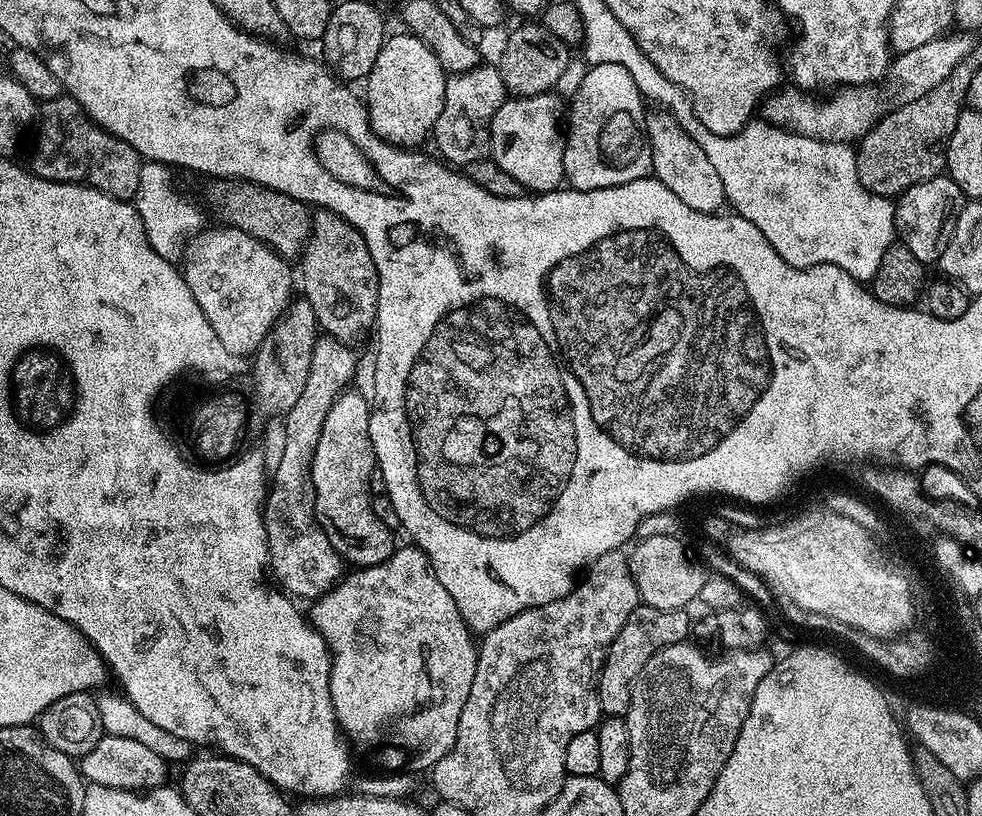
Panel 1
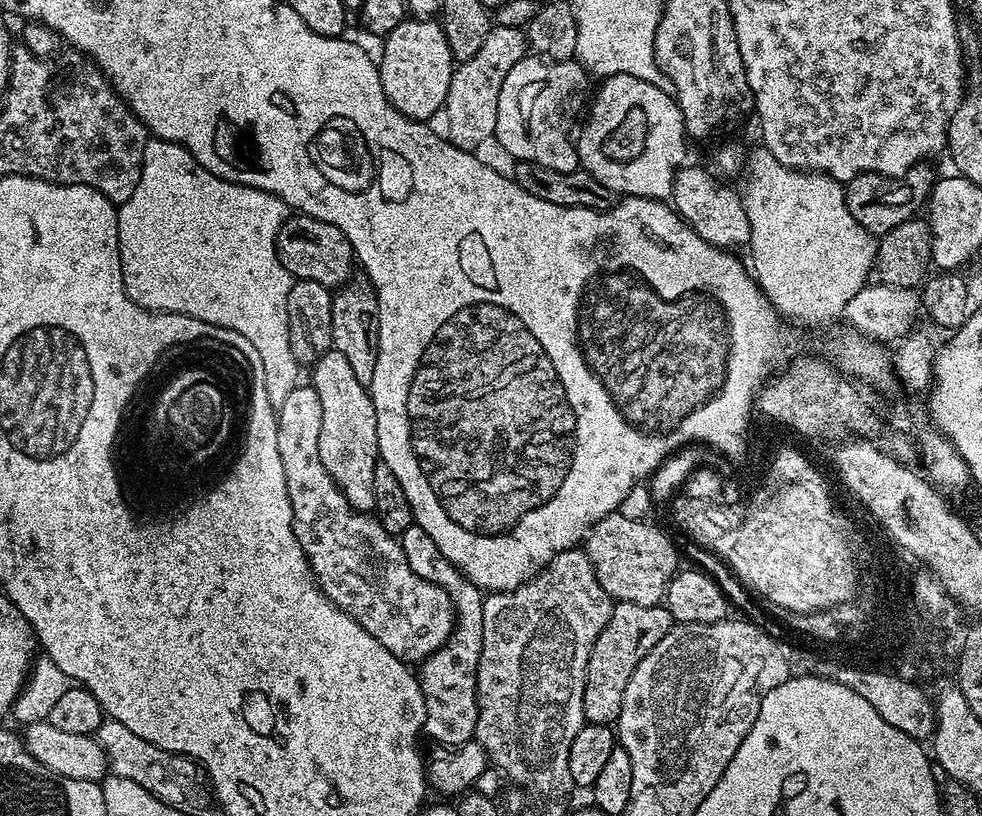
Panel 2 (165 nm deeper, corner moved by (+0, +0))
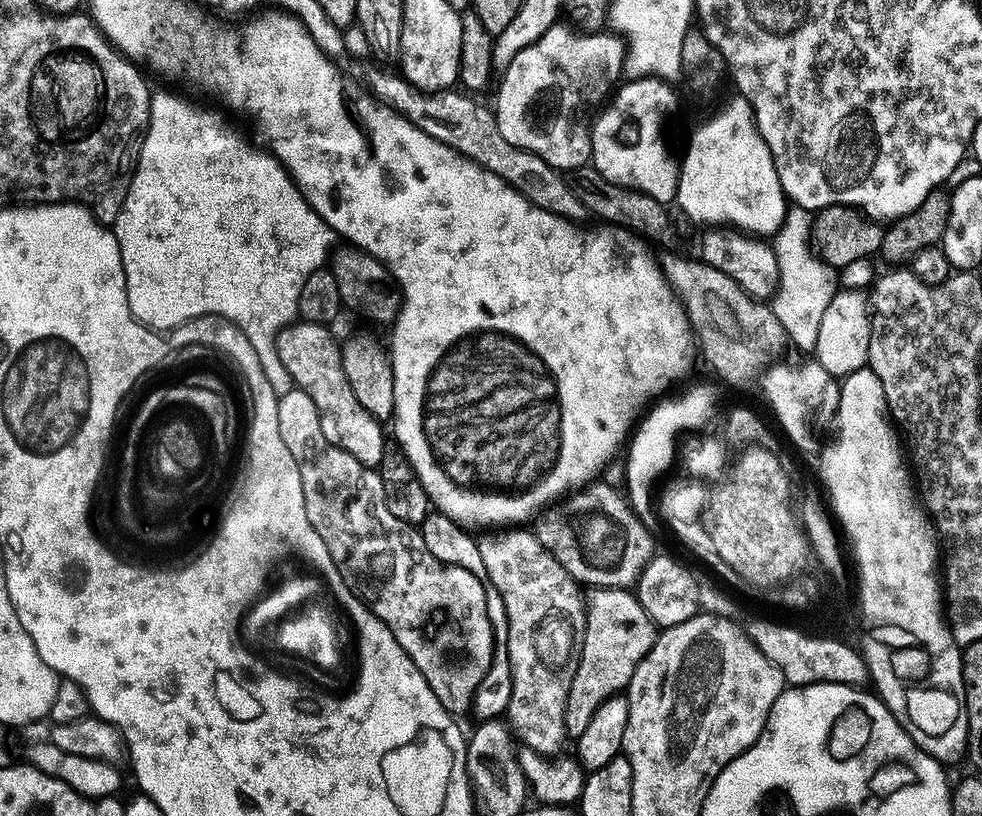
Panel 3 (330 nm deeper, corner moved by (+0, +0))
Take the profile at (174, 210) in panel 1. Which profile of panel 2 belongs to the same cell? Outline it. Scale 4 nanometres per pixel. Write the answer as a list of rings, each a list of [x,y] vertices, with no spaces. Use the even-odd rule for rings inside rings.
[[[149,139],[144,145],[144,161],[142,162],[142,174],[138,178],[138,186],[134,194],[126,203],[118,208],[118,242],[120,243],[120,265],[122,266],[122,278],[124,289],[128,299],[140,308],[147,308],[149,312],[181,312],[186,314],[190,320],[201,320],[215,324],[219,322],[224,328],[234,330],[234,334],[242,334],[254,345],[254,350],[262,357],[262,370],[266,378],[266,398],[270,398],[270,406],[279,410],[282,402],[301,383],[299,372],[301,365],[296,363],[294,350],[290,350],[290,326],[286,314],[286,298],[290,298],[290,290],[294,283],[294,277],[276,253],[276,239],[284,221],[288,219],[290,209],[282,198],[270,194],[266,190],[258,190],[250,186],[235,184],[229,180],[218,178],[210,174],[181,144],[175,144],[169,140]]]

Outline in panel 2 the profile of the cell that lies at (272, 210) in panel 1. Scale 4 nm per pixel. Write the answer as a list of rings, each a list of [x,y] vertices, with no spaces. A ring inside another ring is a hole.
[[[289,215],[276,239],[276,253],[282,266],[286,266],[286,270],[290,270],[290,274],[296,280],[318,282],[329,290],[343,288],[354,276],[354,253],[350,246],[350,238],[346,238],[346,234],[338,230],[338,226],[322,222],[313,216]]]

